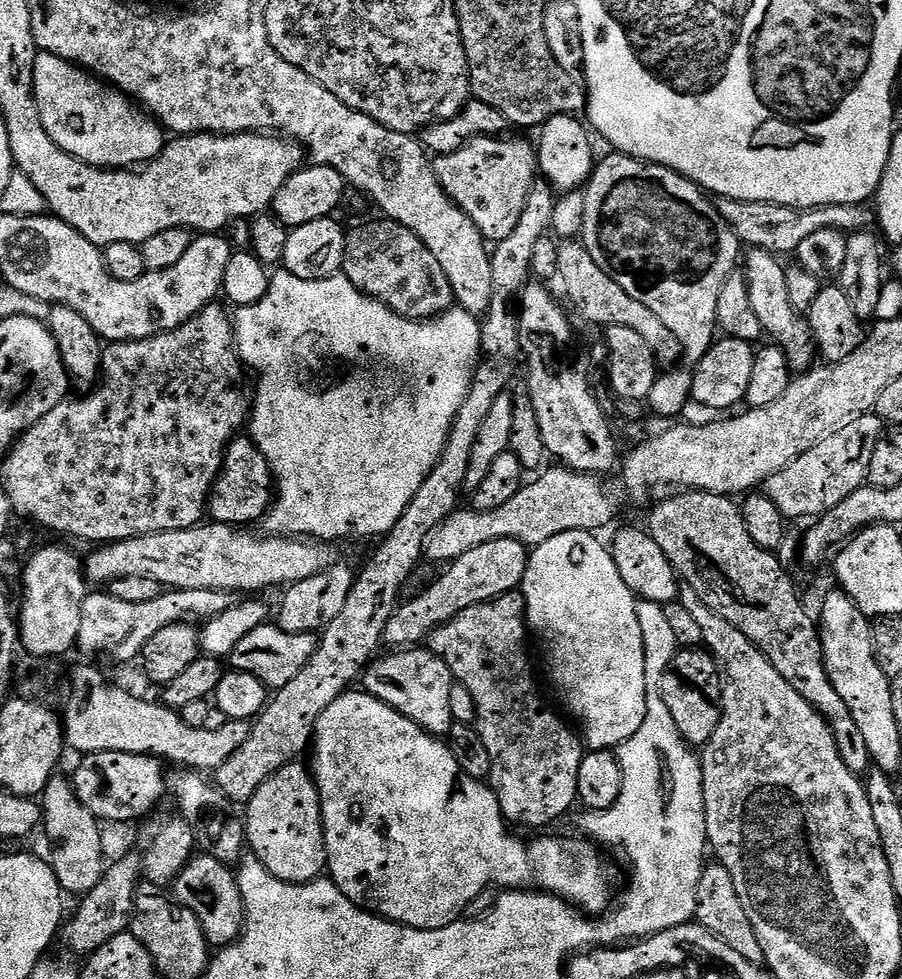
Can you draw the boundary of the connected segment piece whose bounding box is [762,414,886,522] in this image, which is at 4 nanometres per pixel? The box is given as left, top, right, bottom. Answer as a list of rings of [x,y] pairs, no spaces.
[[[875,414],[860,416],[854,422],[850,422],[850,426],[846,426],[832,436],[822,438],[822,442],[810,446],[810,450],[806,450],[806,454],[794,458],[794,462],[782,466],[782,470],[778,470],[764,481],[763,495],[768,496],[770,502],[774,502],[774,506],[778,506],[778,510],[782,510],[785,521],[804,520],[807,516],[812,516],[811,518],[825,516],[830,510],[834,510],[834,506],[838,506],[838,502],[846,502],[846,498],[850,498],[850,494],[854,494],[854,490],[868,484],[870,458],[874,458],[874,446],[878,446],[885,431],[886,425],[879,416]]]

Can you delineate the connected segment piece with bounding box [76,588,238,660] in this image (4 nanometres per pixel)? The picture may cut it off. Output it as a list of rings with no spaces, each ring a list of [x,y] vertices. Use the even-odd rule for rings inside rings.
[[[92,590],[80,603],[76,642],[79,651],[92,656],[117,656],[120,660],[132,660],[136,656],[137,659],[158,630],[170,624],[213,620],[237,603],[237,593],[222,590],[164,590],[154,602],[124,602],[122,598],[114,598],[111,591]]]

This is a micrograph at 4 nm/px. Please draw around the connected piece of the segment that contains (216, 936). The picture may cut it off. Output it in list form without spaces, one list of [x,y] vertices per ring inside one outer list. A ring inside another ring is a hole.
[[[207,854],[193,855],[178,874],[174,896],[198,918],[209,945],[227,946],[239,940],[240,931],[244,928],[244,903],[235,871],[229,865],[218,862],[218,858]]]

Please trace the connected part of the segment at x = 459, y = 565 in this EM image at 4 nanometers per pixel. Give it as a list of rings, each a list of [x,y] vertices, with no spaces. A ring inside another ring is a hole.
[[[498,538],[462,554],[462,558],[445,567],[448,569],[425,592],[418,593],[413,600],[405,599],[397,607],[390,622],[386,622],[383,643],[392,644],[388,646],[396,650],[419,645],[427,641],[434,629],[453,620],[462,610],[475,604],[485,604],[488,600],[505,596],[507,592],[516,592],[524,583],[529,555],[529,545],[514,538]]]

